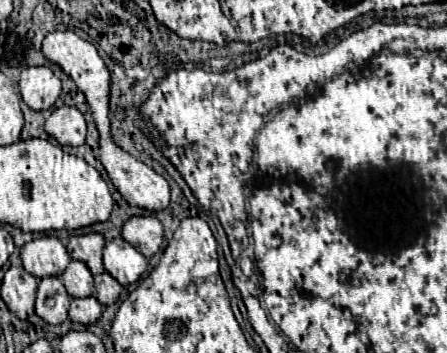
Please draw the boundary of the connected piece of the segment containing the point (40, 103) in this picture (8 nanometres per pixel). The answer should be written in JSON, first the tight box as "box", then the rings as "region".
{"box":[19,67,61,109],"region":[[[25,67],[19,79],[19,91],[23,101],[35,109],[51,109],[61,95],[61,81],[49,67]]]}

